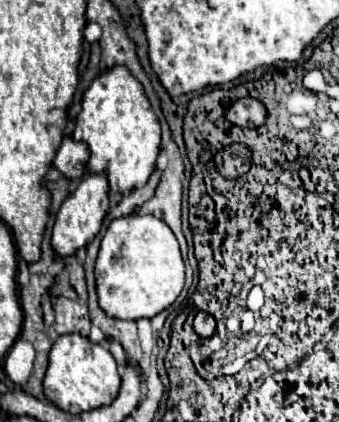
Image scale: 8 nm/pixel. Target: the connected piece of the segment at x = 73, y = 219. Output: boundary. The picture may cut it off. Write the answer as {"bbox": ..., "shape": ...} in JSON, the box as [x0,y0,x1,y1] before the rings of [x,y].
{"bbox":[50,174,108,258],"shape":[[[100,174],[86,176],[82,180],[82,184],[62,202],[62,206],[56,214],[56,222],[52,228],[52,240],[50,240],[54,254],[58,254],[58,258],[68,258],[76,250],[84,248],[90,240],[94,240],[94,236],[100,232],[106,210],[108,210],[108,182],[106,182],[106,178]]]}

